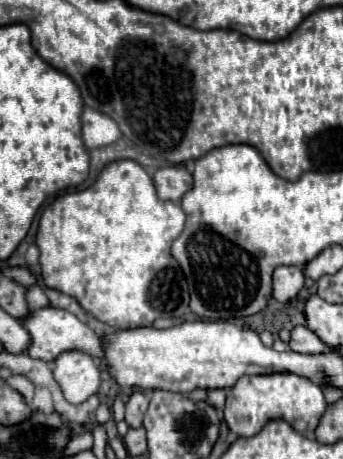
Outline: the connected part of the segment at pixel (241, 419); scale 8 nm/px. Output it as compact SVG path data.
M270 373L270 375L248 375L248 377L240 377L240 381L228 389L228 399L226 399L226 425L230 427L230 431L236 437L250 437L256 435L266 421L270 419L286 419L298 433L302 435L312 435L312 431L316 429L322 413L326 411L326 399L322 395L322 389L308 381L306 377L294 375L294 373Z

